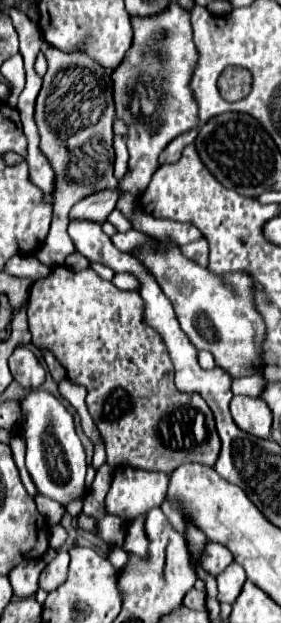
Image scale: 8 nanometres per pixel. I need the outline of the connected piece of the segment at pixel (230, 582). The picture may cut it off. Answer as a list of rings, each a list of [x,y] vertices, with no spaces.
[[[230,563],[230,567],[226,567],[226,571],[222,571],[222,575],[216,577],[218,601],[220,603],[234,603],[234,599],[242,591],[244,581],[246,581],[244,569],[238,563]]]

